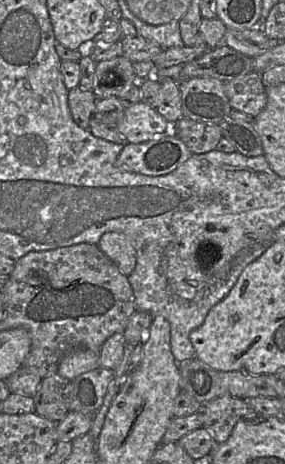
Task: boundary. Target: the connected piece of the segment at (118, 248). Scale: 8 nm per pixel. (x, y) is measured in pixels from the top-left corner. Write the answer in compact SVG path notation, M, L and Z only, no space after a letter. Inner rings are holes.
M106 232L101 236L97 246L122 274L128 277L134 271L136 250L126 235L119 232Z

